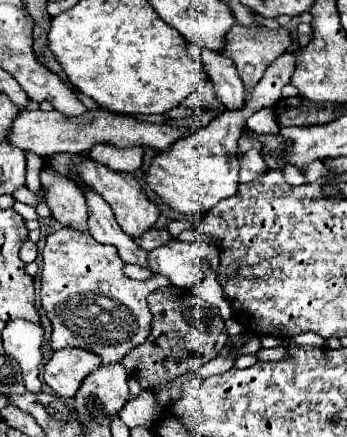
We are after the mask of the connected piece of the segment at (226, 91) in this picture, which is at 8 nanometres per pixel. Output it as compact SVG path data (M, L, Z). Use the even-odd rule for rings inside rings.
M190 41L188 43L188 49L194 57L200 57L210 79L214 81L214 93L216 93L216 99L220 103L224 103L226 109L236 109L244 103L244 87L242 87L242 81L236 73L236 65L232 63L232 59L228 57L222 57L206 47L198 47Z

